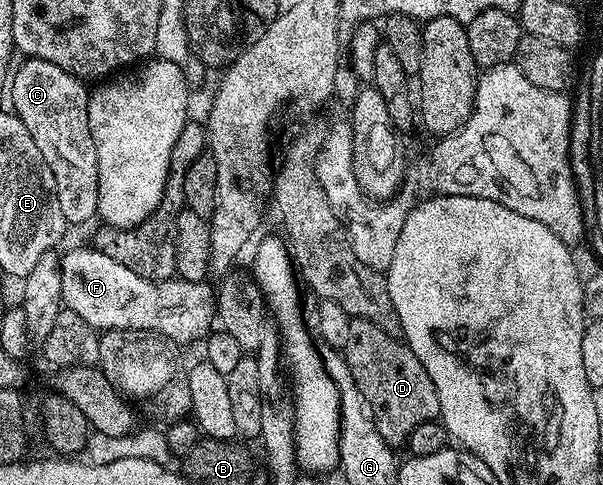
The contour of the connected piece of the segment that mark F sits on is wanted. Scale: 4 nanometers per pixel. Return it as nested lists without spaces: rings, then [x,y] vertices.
[[[95,246],[88,248],[72,248],[60,256],[60,277],[62,278],[62,294],[60,299],[67,311],[78,314],[78,318],[86,318],[90,326],[97,330],[117,328],[118,330],[146,330],[158,332],[173,345],[188,344],[191,340],[203,341],[214,328],[214,288],[208,282],[198,280],[147,280],[134,270],[126,270],[110,254],[99,252]]]

